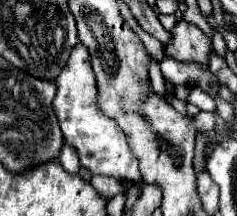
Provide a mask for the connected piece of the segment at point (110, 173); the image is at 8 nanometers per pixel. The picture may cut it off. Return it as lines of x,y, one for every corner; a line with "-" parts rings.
77,43
77,47
71,51
67,65
63,67
55,83
57,83
57,95
53,101
53,109
59,119
67,145
71,145
79,155
81,167
89,169
93,175
113,177
117,181
129,181
137,189
141,189
141,169
137,159
133,159
133,153
129,151
125,133
117,127
117,123
113,123
113,119
105,117
97,107
97,79
91,69
89,49
83,43

